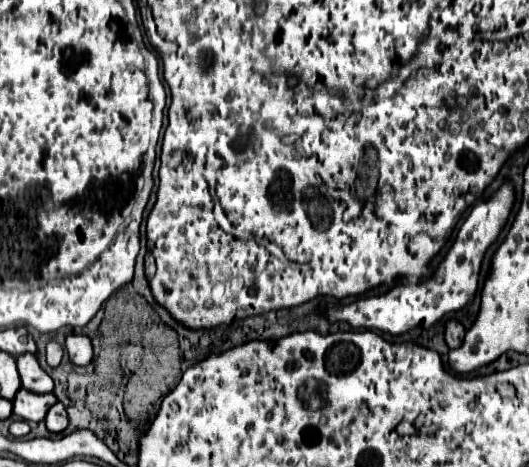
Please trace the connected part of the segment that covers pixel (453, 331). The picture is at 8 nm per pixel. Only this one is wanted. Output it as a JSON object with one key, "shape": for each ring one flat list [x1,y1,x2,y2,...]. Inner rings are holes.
{"shape":[[448,320,446,322,446,328,444,328,444,336,446,336,446,344,450,348,458,348,462,344,462,338,464,338,464,326,458,322,458,320]]}

